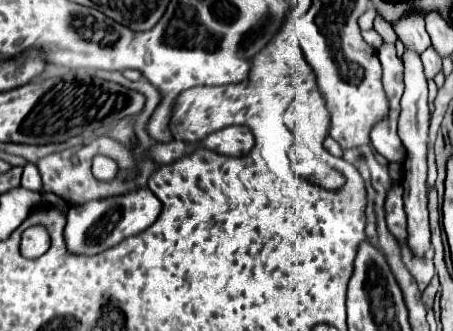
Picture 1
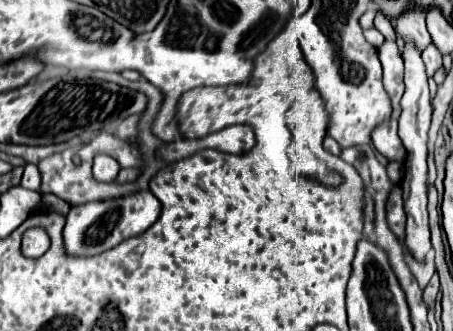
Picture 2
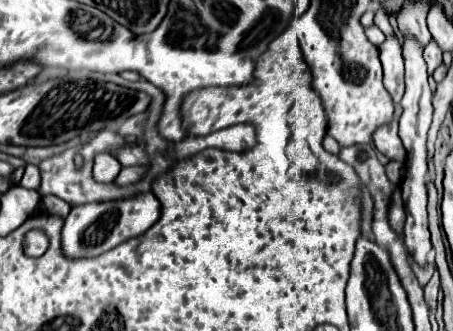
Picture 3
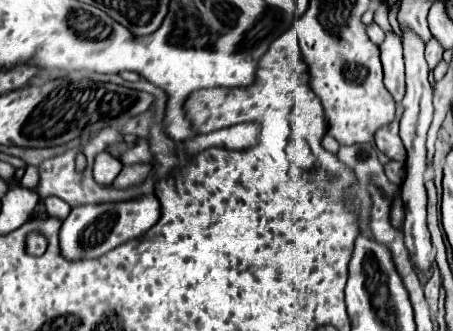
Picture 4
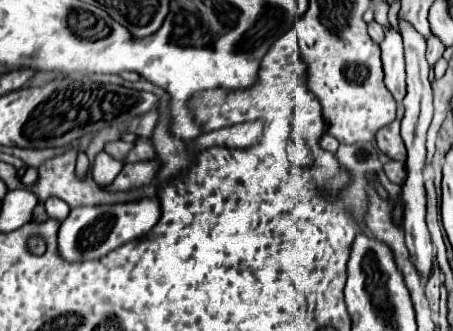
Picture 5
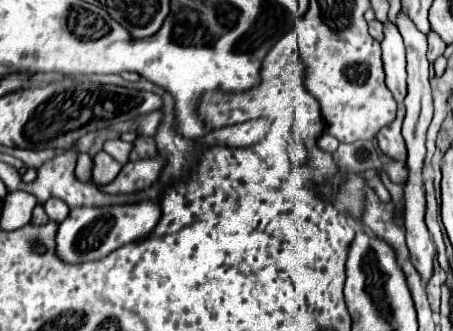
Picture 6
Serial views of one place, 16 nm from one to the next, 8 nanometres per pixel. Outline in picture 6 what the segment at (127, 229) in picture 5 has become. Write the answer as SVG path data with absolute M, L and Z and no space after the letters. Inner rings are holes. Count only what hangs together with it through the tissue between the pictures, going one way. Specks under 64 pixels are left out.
M142 202L130 206L112 206L112 208L74 208L68 218L58 224L56 230L56 256L66 264L82 264L92 260L102 260L112 250L136 242L152 232L160 222L162 210L156 202Z

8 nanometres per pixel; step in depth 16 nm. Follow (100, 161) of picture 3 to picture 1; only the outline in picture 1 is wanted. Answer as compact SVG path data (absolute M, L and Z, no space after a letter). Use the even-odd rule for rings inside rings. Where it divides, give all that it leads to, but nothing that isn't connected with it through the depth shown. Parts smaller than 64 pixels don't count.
M98 154L98 156L94 156L94 160L92 160L92 170L94 170L96 180L108 182L108 180L114 180L114 178L116 178L119 167L111 158Z

